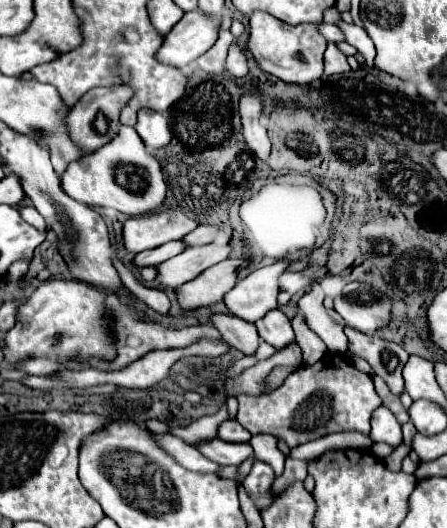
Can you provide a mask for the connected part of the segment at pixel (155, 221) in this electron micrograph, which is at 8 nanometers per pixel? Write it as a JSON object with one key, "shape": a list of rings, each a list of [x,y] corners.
{"shape":[[[173,210],[129,218],[123,224],[123,246],[127,252],[137,254],[167,244],[171,240],[181,240],[195,226],[195,220]]]}

